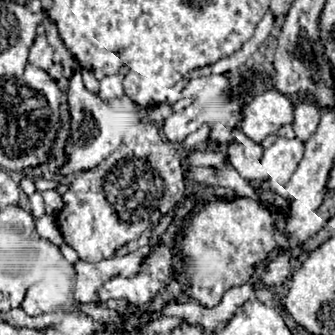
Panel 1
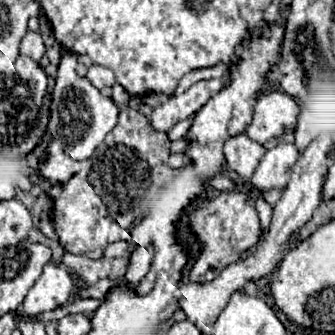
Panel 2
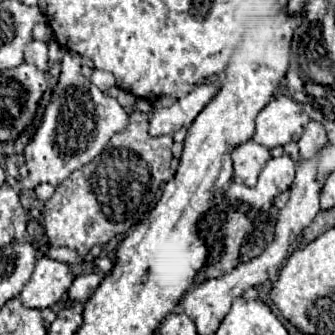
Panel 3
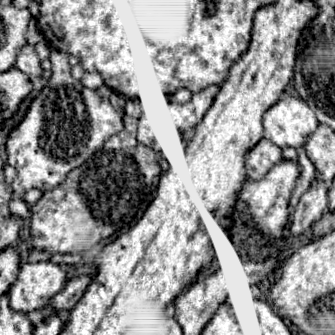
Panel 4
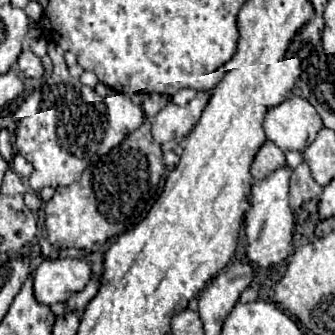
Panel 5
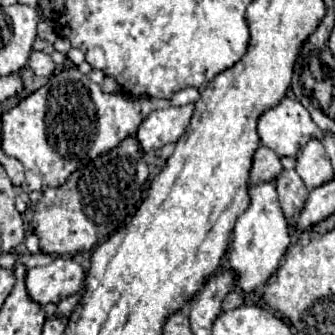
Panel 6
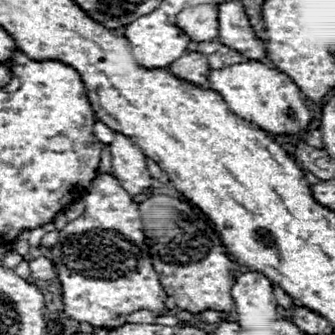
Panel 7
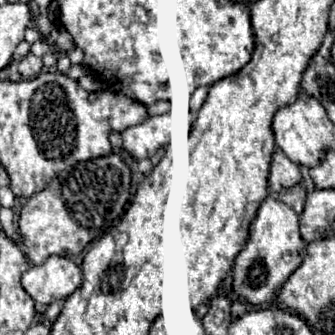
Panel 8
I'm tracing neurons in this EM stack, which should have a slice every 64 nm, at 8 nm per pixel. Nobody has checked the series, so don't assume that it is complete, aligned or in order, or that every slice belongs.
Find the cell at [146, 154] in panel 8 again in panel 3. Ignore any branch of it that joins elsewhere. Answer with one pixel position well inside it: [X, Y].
[166, 121]

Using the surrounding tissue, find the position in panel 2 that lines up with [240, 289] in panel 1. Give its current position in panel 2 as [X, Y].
[230, 278]

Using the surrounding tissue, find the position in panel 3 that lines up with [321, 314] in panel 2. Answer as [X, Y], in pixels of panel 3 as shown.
[325, 319]

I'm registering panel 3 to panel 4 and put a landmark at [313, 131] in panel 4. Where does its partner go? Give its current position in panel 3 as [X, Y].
[306, 133]

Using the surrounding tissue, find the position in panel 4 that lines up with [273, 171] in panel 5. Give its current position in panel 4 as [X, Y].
[274, 170]

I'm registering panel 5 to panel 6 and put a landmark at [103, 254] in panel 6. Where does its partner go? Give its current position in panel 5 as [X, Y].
[112, 252]

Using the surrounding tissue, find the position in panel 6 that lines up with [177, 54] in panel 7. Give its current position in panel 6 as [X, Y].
[280, 153]

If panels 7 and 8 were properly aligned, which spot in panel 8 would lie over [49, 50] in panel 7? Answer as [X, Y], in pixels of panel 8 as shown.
[265, 27]

